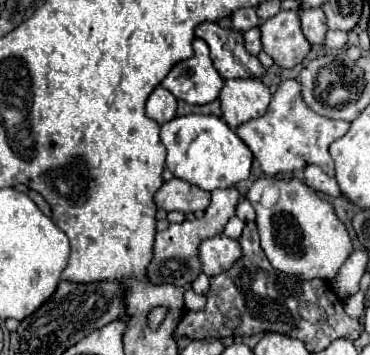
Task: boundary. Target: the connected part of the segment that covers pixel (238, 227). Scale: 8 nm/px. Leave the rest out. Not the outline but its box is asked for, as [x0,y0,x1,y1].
[224,215,244,239]

